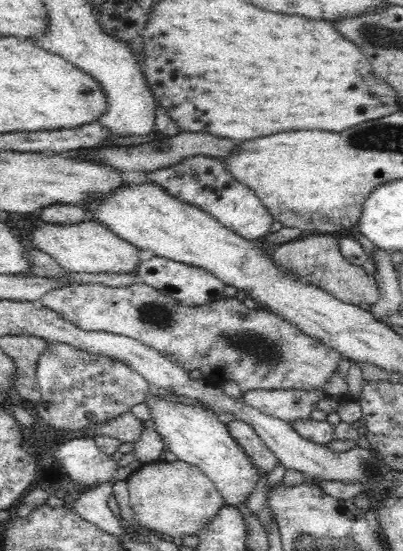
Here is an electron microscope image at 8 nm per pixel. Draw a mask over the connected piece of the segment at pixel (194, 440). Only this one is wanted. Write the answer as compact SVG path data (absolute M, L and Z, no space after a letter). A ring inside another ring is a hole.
M160 396L147 398L144 402L151 410L150 420L155 422L152 428L159 433L164 446L167 446L177 457L177 461L187 462L192 466L199 467L215 483L215 487L223 495L229 506L239 506L239 504L247 502L248 496L256 487L257 481L266 473L251 463L251 459L247 457L245 450L240 448L239 443L231 438L227 425L217 419L216 413L205 409L203 405L183 405L181 402L169 401L169 399L163 399Z

